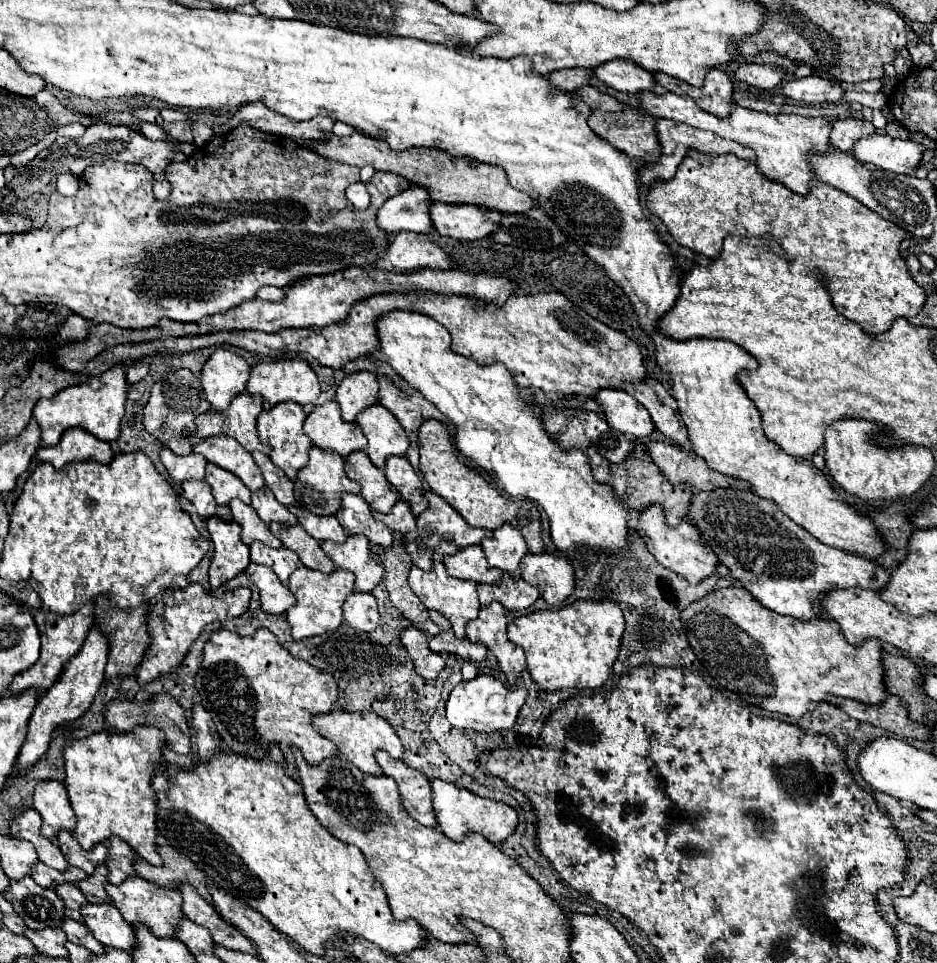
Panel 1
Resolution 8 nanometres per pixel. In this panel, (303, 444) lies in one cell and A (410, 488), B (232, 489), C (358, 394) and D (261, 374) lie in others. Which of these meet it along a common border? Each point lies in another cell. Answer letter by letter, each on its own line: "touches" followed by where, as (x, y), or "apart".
A: apart
B: apart
C: apart
D: touches (286, 401)

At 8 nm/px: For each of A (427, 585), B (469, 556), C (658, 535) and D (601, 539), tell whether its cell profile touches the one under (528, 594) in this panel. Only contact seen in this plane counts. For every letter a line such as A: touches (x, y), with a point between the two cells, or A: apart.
A: touches (477, 594)
B: touches (491, 583)
C: apart
D: apart

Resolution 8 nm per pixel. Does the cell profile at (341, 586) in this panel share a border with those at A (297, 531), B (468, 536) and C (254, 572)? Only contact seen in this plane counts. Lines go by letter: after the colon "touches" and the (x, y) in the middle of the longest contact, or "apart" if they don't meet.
A: touches (319, 571)
B: apart
C: touches (294, 598)

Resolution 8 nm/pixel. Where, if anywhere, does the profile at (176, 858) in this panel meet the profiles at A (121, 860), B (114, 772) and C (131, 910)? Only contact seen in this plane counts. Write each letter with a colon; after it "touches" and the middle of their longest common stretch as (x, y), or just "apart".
A: touches (134, 867)
B: touches (151, 863)
C: touches (154, 883)

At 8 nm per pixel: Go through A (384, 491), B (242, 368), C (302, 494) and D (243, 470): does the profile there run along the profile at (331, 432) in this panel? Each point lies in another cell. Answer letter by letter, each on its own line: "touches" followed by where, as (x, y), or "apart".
A: touches (354, 451)
B: apart
C: touches (330, 450)
D: apart

